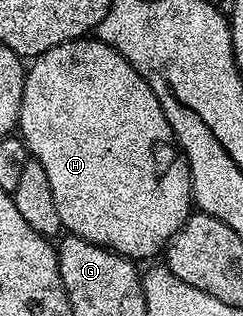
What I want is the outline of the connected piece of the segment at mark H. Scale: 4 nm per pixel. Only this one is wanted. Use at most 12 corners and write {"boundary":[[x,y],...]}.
{"boundary":[[98,37],[23,76],[17,124],[64,232],[166,248],[191,171]]}

